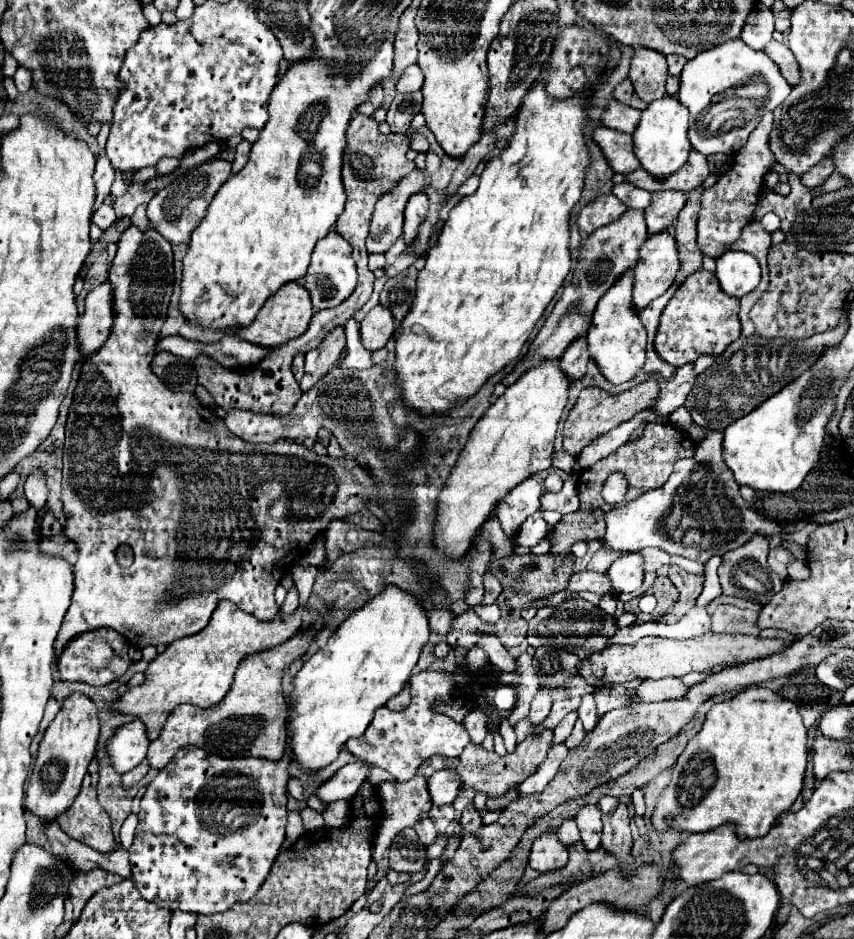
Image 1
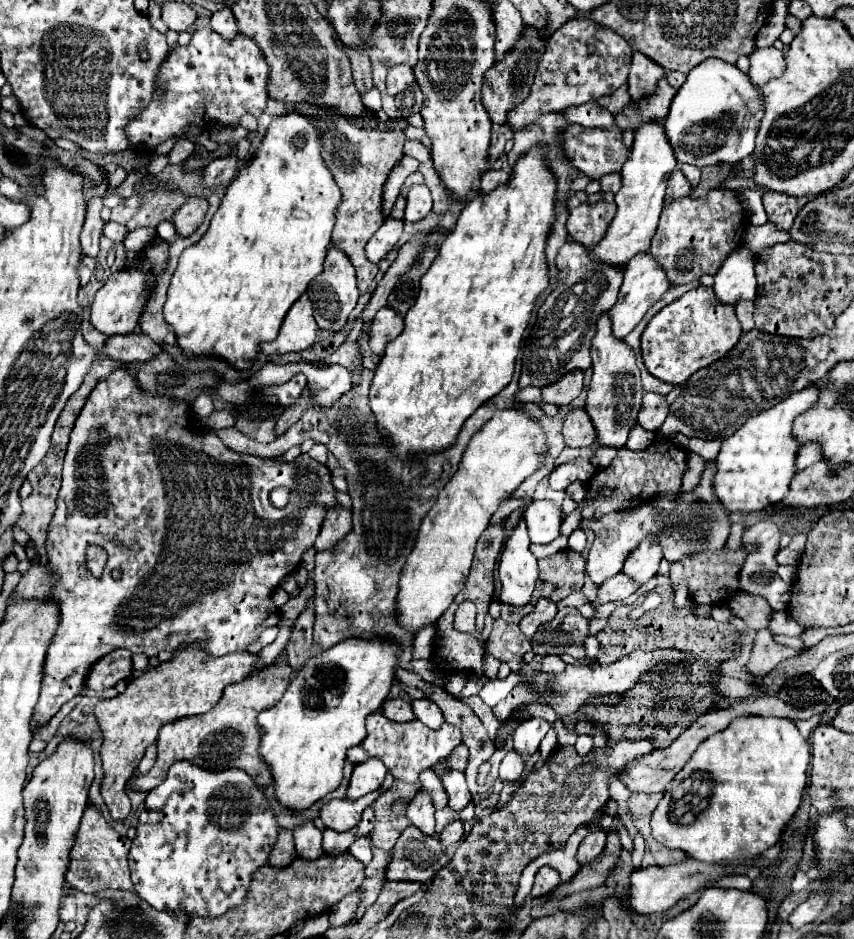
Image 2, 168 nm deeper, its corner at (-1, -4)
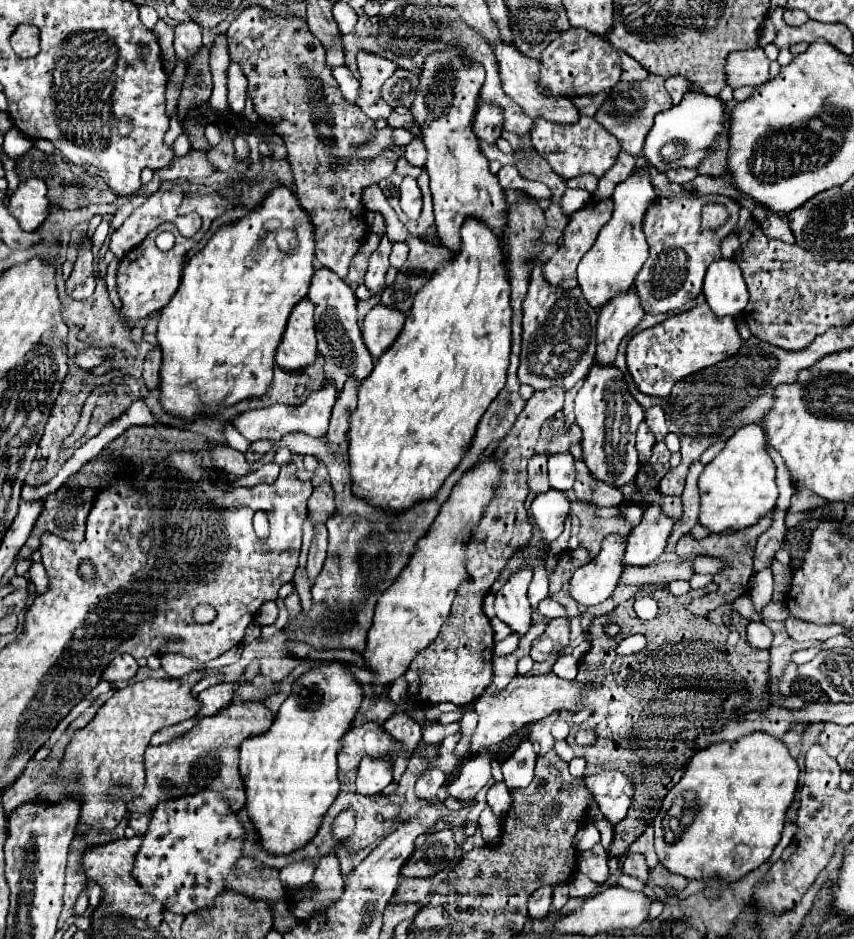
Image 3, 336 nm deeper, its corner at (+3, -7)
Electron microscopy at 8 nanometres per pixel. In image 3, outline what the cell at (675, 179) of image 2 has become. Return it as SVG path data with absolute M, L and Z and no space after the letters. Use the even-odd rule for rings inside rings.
M672 169L672 171L666 171L664 175L666 175L670 181L684 185L686 181L692 181L692 179L698 175L698 171L696 171L696 169Z

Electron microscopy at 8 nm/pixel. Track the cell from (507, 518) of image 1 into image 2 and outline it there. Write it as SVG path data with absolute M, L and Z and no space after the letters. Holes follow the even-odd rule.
M520 520L520 524L508 536L498 572L502 582L502 592L498 596L500 602L526 606L530 602L540 570L536 556L530 552L530 538L524 520Z

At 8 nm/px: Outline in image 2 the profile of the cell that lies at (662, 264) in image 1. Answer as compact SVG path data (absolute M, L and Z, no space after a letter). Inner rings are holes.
M650 254L648 256L636 256L636 260L632 260L632 264L628 264L628 268L624 268L624 282L620 286L618 300L608 312L610 322L612 322L612 336L618 340L624 340L624 336L634 330L634 326L662 298L662 294L668 288L670 288L670 284L664 276L664 270L652 260L652 256Z

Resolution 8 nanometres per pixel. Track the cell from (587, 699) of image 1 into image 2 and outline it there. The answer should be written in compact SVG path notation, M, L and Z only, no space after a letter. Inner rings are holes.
M580 734L578 736L578 740L576 740L576 752L578 752L578 756L586 756L586 754L590 754L590 750L594 748L594 744L592 744L592 736L590 734Z

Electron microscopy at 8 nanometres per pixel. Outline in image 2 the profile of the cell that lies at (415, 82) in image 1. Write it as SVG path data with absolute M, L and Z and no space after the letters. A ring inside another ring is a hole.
M396 64L396 66L392 66L388 70L388 76L386 76L386 92L390 96L396 96L402 90L406 90L412 80L414 80L412 68L408 64Z

